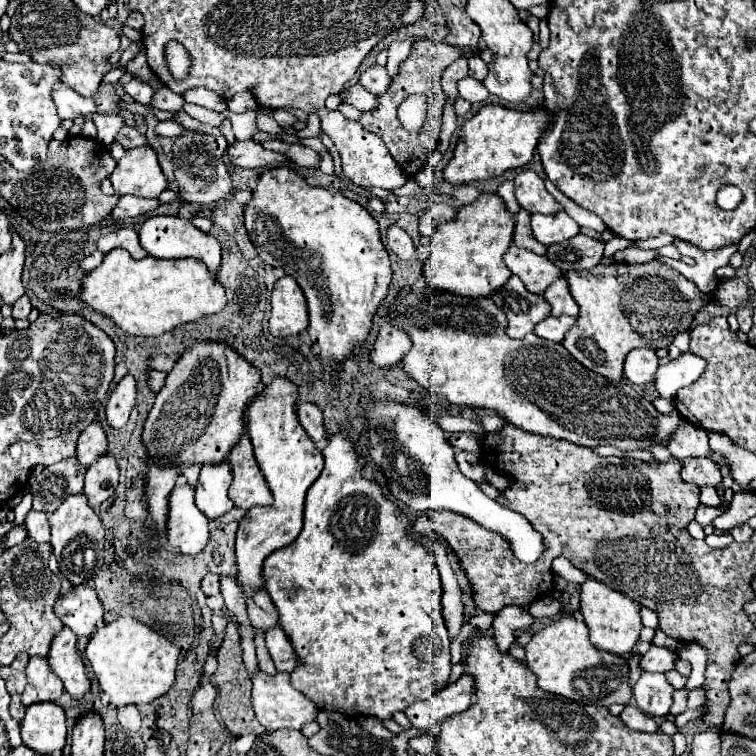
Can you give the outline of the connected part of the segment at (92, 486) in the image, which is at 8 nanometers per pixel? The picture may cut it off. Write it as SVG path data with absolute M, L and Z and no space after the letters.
M104 453L86 471L84 495L88 497L88 503L92 507L98 507L102 501L106 501L114 493L116 487L118 487L116 459L112 455Z

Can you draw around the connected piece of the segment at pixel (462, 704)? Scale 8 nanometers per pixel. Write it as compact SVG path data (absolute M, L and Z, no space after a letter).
M462 675L458 681L450 683L442 691L436 691L434 697L408 705L404 713L414 729L430 733L444 717L460 713L470 705L472 705L472 677Z

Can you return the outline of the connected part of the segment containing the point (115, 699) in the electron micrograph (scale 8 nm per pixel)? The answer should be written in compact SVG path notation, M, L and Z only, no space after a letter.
M120 617L112 623L106 623L90 637L90 641L86 645L86 657L96 673L100 689L110 697L110 703L114 703L116 707L122 707L122 705L130 705L130 703L134 703L134 705L150 703L150 701L158 699L160 695L164 695L172 687L178 649L162 633L144 625L136 617Z

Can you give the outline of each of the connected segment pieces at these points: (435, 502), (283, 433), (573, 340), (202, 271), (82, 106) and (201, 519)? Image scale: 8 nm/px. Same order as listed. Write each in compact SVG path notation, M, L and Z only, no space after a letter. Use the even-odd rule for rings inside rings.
M378 401L374 405L374 409L368 413L368 417L388 417L388 421L384 421L384 425L390 425L394 445L388 447L386 443L378 443L374 447L370 445L368 451L374 459L374 463L380 465L382 471L386 473L390 491L394 497L398 497L400 501L404 501L408 507L412 507L416 511L446 509L446 511L454 511L464 517L470 517L478 525L484 525L488 531L494 531L500 537L504 537L510 543L518 561L534 563L540 559L540 555L544 551L544 537L532 527L532 523L524 515L508 509L506 505L500 505L496 499L490 499L488 495L484 495L484 491L472 479L468 479L460 473L458 463L454 459L454 447L448 443L446 433L436 423L432 423L422 411L418 411L416 407L410 407L410 405L394 403L394 401ZM396 451L406 453L406 457L414 461L416 469L412 469L412 477L400 475L394 469L394 453Z
M278 379L272 381L266 387L264 395L258 395L246 411L246 429L254 445L254 455L274 495L274 503L270 507L252 507L246 511L236 535L236 581L242 587L250 587L252 591L264 589L264 559L276 549L290 545L300 535L304 525L306 491L320 477L320 471L324 467L322 453L310 441L306 431L298 425L294 401L296 387L284 379Z
M652 261L644 265L628 265L628 263L610 263L610 265L596 265L590 271L570 271L566 273L570 293L580 307L580 315L576 325L566 333L562 345L578 359L584 367L594 373L608 377L610 381L622 381L624 377L624 359L636 347L668 347L676 333L688 331L690 323L700 311L708 297L698 291L698 287L682 277L678 271Z
M114 249L98 269L84 277L82 301L114 319L126 333L158 337L188 321L220 313L226 307L226 293L198 259L156 259L148 255L136 261L126 249Z
M60 83L54 91L54 103L58 107L58 115L62 119L76 119L78 115L86 113L98 113L98 107L92 99L84 99L78 93L74 93L68 85Z
M190 485L174 487L168 499L168 543L184 555L196 555L208 543L208 537L208 519L194 505L194 489Z

